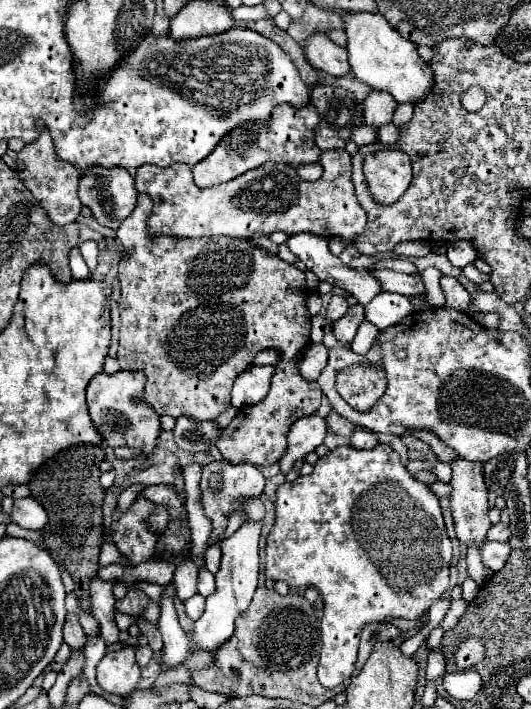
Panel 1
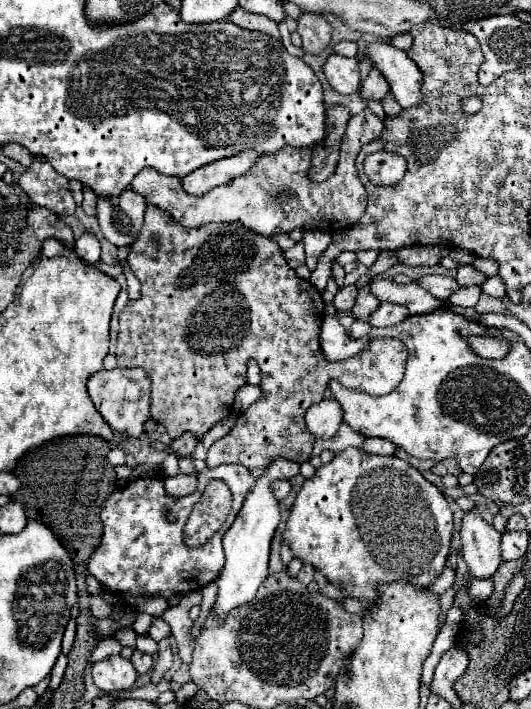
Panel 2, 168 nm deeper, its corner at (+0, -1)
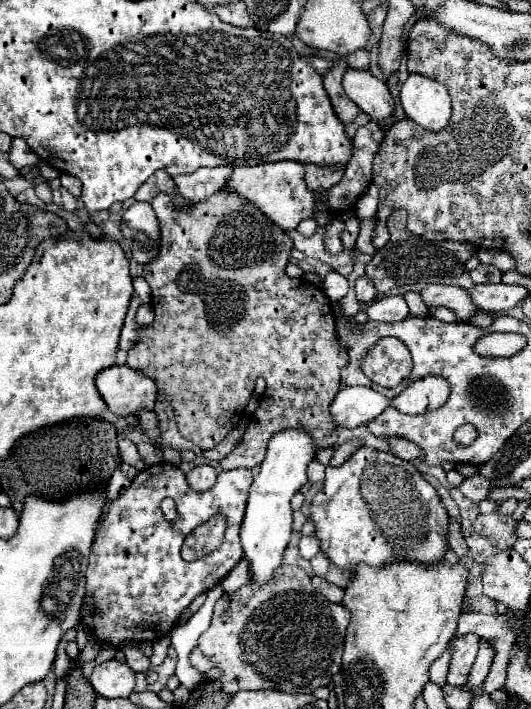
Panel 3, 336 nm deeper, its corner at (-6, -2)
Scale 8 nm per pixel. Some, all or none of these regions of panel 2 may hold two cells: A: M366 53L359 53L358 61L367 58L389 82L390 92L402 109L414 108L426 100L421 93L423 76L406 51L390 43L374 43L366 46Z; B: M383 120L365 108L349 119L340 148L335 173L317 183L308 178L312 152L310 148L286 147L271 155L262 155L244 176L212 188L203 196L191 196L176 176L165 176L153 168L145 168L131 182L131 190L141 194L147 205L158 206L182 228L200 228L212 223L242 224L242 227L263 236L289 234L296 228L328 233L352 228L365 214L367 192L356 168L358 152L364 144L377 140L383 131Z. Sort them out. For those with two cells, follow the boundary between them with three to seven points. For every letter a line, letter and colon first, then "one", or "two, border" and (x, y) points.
A: one
B: one

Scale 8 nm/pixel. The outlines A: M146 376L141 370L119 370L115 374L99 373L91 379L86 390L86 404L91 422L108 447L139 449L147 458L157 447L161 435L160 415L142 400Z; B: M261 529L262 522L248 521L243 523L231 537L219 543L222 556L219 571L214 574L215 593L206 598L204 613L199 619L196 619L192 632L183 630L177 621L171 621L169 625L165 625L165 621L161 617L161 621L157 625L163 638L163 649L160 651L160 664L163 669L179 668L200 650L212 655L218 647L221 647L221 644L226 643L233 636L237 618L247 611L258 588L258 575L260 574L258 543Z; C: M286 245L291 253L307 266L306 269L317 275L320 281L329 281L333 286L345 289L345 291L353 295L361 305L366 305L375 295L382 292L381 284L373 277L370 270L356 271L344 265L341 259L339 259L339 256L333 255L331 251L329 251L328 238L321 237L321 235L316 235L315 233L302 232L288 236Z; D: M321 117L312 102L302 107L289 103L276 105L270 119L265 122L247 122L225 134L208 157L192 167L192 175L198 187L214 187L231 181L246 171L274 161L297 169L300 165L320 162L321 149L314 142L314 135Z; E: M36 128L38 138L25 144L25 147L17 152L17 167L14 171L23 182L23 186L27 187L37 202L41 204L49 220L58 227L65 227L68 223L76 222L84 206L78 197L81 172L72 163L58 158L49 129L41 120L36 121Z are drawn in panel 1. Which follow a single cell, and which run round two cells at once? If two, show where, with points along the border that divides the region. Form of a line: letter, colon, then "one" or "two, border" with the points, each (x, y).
A: one
B: one
C: one
D: one
E: one

